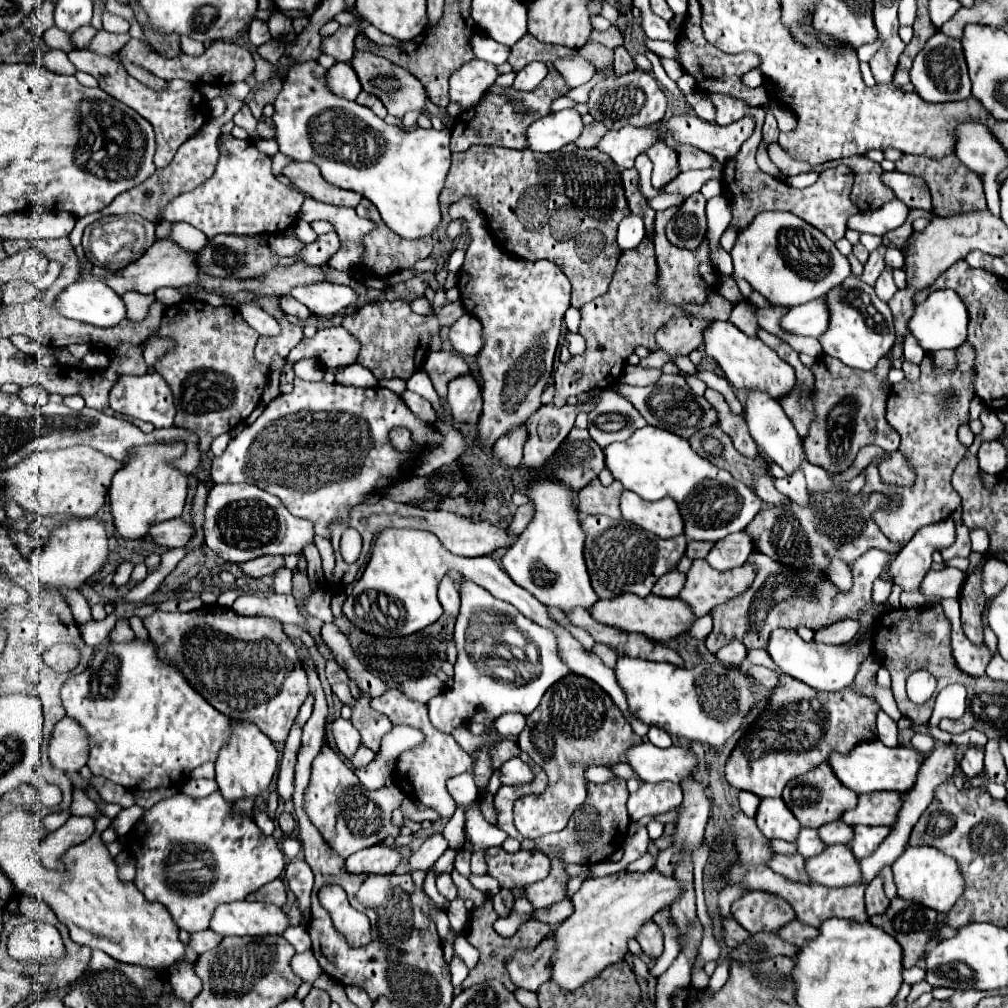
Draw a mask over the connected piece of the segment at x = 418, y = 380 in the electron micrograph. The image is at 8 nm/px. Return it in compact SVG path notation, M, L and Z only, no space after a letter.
M420 369L418 373L414 373L410 379L408 379L408 389L410 391L414 391L414 393L418 393L418 395L422 395L424 399L428 399L430 403L432 403L432 407L434 407L434 411L436 411L436 415L438 415L438 421L448 421L448 417L444 415L444 411L442 411L442 403L440 403L440 397L436 395L436 391L434 391L434 387L432 387L432 381L430 381L430 377L428 377L428 373L424 371L424 369Z

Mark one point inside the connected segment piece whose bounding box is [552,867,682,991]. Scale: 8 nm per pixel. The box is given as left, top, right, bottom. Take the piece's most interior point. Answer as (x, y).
(608, 911)

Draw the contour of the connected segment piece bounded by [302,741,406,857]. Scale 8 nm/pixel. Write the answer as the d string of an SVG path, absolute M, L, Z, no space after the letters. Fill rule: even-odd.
M324 741L320 753L312 761L310 783L304 791L302 807L312 825L318 827L326 843L342 857L350 857L360 849L372 847L388 837L396 839L400 835L400 829L392 825L392 811L400 807L404 797L406 795L398 787L382 787L378 791L368 791L358 781L354 771Z

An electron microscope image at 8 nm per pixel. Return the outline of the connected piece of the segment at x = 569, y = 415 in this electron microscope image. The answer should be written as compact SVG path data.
M594 397L585 403L576 405L544 405L538 409L538 415L532 415L526 421L528 427L528 441L524 445L524 465L530 469L542 469L546 461L554 455L560 441L566 439L570 433L574 419L578 413L591 412L596 406L597 398Z

